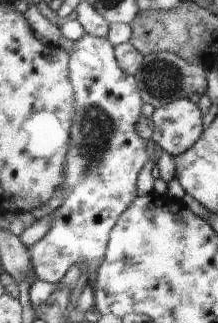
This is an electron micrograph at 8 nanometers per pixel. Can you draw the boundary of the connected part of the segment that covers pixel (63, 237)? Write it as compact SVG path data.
M84 34L75 41L69 54L69 80L75 94L75 108L69 133L69 152L65 156L64 188L65 198L61 206L54 210L55 218L51 229L41 240L28 248L31 266L38 280L59 283L71 266L85 268L91 279L105 262L107 242L111 228L129 205L137 198L137 178L141 168L149 162L147 142L137 134L137 122L141 120L141 97L137 78L125 74L117 64L114 45L108 38Z

